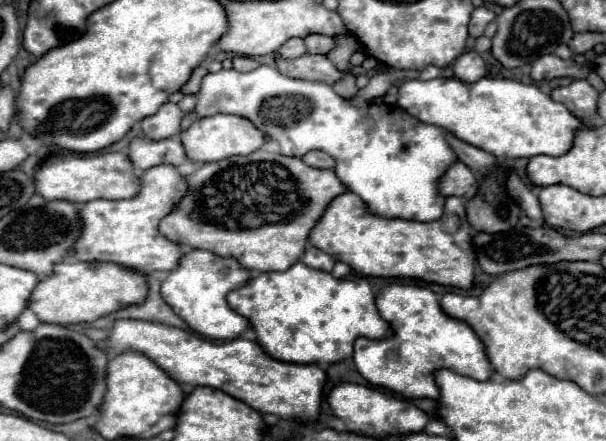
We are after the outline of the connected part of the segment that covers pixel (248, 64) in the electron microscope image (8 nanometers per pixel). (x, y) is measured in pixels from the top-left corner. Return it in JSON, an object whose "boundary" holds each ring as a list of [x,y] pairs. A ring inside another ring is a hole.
{"boundary":[[[234,57],[232,63],[234,63],[234,69],[236,69],[236,71],[252,71],[252,69],[256,69],[256,67],[260,65],[260,63],[258,63],[256,59],[252,59],[252,57]]]}

